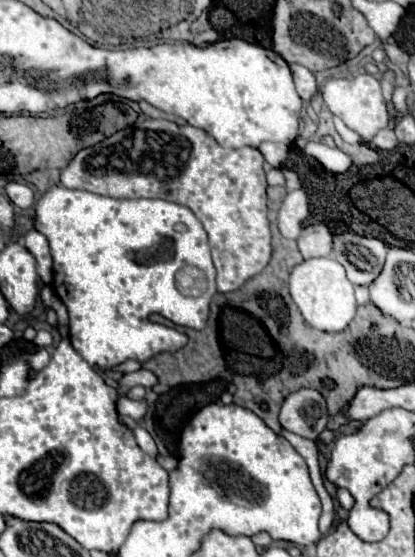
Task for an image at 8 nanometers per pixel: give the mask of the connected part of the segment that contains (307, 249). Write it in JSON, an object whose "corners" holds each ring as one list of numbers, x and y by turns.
{"corners":[[325,224,305,226,297,238,297,248,305,260,329,256,331,254,331,236,333,236,333,232]]}

